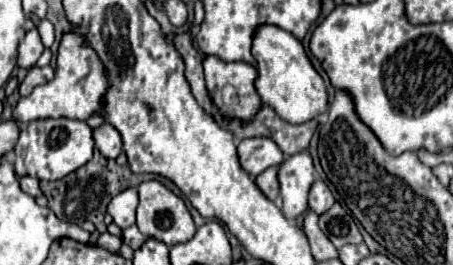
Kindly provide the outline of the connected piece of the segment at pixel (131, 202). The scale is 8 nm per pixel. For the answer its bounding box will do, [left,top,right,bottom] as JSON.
[107,188,137,228]

